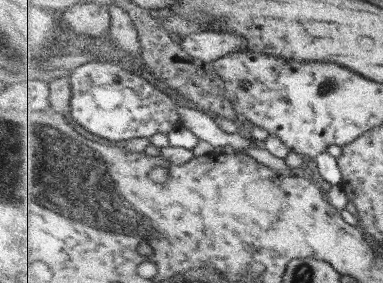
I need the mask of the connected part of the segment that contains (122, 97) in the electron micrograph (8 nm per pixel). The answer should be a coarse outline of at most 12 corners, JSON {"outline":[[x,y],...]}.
{"outline":[[109,62],[68,73],[72,119],[127,141],[182,125],[180,102]]}

